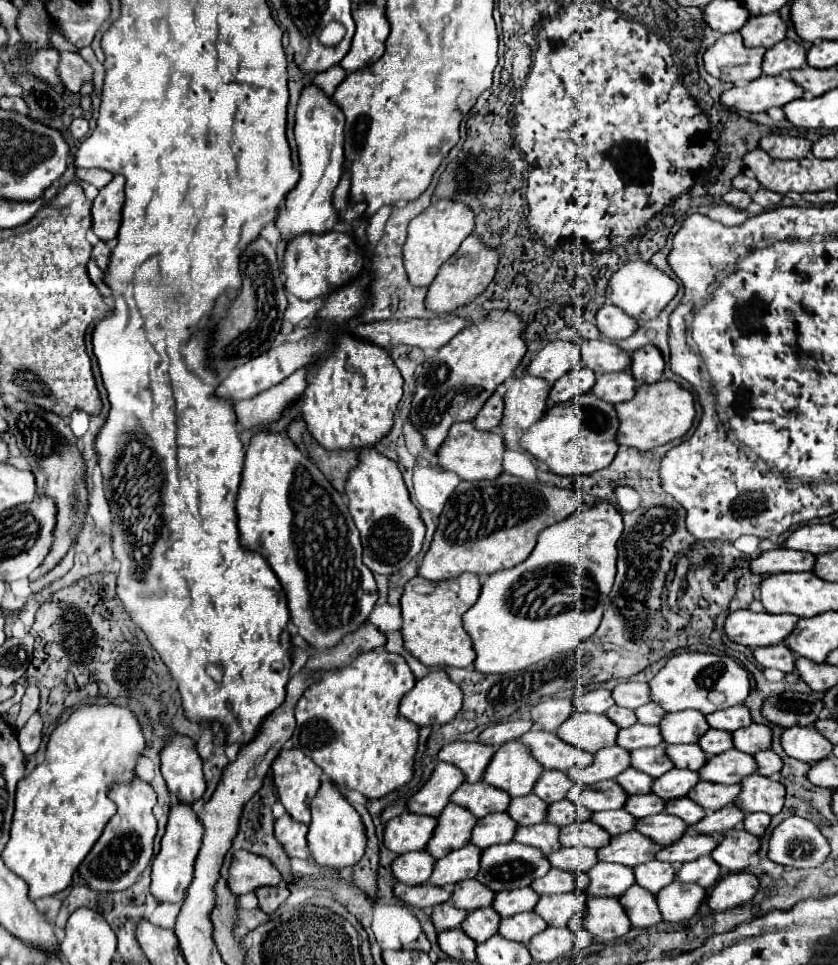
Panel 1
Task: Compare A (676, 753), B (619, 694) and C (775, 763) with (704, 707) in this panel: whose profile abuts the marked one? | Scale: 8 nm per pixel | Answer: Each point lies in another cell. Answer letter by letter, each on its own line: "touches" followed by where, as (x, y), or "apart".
A: apart
B: touches (648, 692)
C: apart

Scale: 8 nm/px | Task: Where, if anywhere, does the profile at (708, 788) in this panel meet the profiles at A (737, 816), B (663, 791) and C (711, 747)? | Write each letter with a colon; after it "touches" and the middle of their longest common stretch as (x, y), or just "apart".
A: touches (718, 809)
B: touches (692, 788)
C: apart

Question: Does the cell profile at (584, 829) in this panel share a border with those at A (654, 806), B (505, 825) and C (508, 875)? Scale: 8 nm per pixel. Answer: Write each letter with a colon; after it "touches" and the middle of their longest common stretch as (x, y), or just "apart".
A: apart
B: apart
C: apart

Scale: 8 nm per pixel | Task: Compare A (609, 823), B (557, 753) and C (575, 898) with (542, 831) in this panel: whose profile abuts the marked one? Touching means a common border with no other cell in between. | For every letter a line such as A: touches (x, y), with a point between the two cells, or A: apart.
A: apart
B: apart
C: apart

